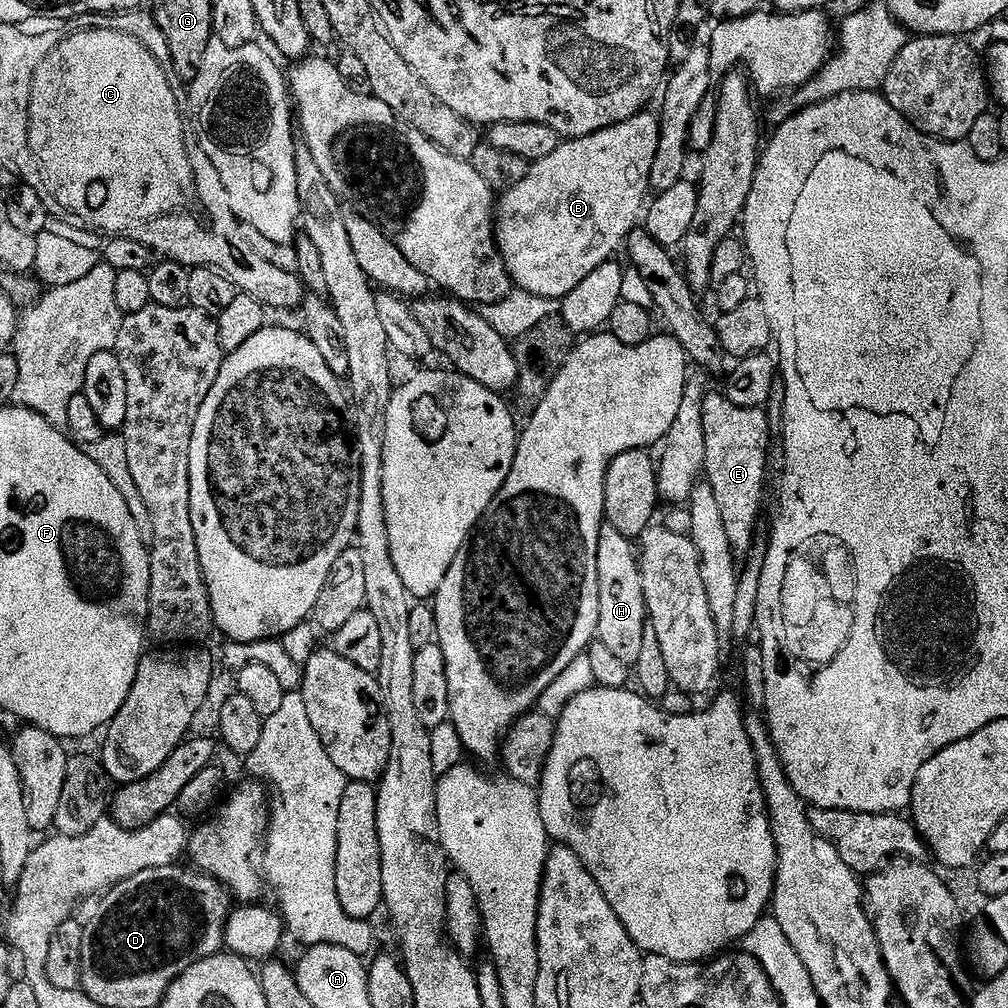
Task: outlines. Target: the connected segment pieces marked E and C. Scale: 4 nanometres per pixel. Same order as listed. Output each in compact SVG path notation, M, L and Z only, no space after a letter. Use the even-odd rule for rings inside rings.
M709 391L707 395L705 395L702 404L702 434L706 434L706 462L704 463L706 483L714 490L714 495L718 501L718 507L725 521L726 534L730 537L730 546L736 551L737 557L747 557L748 553L752 550L752 545L755 544L758 539L756 527L760 524L760 507L764 504L764 479L768 476L768 439L773 439L774 436L768 425L767 411L765 411L764 408L743 408L742 406L734 406L734 402L730 402L723 391Z
M115 27L85 28L83 32L73 32L67 36L58 47L38 66L32 79L30 90L30 106L28 107L28 141L30 150L43 172L48 172L50 180L44 180L48 192L58 196L58 202L66 204L74 214L84 216L92 224L98 224L98 231L108 228L108 236L114 230L136 228L156 217L173 215L182 212L192 200L197 199L196 179L194 178L192 163L188 157L190 141L184 137L184 116L180 113L180 104L176 101L176 92L168 81L162 65L156 61L149 45L139 35L131 36L128 32L116 32Z

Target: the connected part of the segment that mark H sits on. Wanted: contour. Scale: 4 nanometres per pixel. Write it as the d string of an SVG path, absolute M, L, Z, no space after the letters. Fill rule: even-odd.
M605 523L598 534L598 626L596 635L617 658L629 666L638 662L642 650L642 634L648 625L646 594L642 590L642 574L638 548L626 534Z

